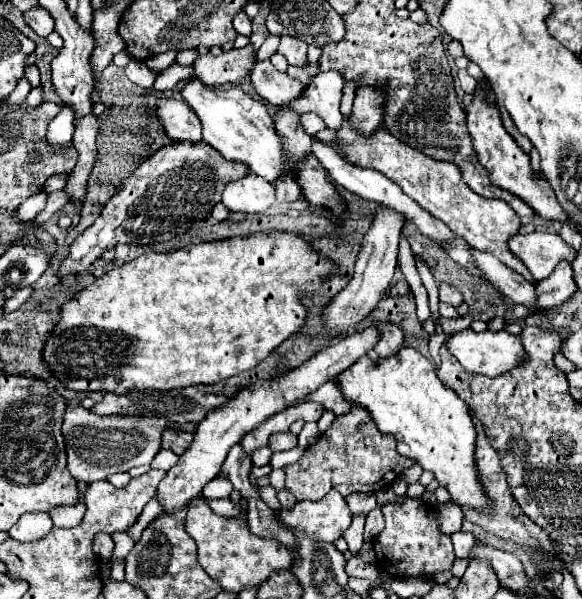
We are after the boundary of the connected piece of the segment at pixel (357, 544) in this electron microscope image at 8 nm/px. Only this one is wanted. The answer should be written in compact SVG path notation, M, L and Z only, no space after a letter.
M353 516L353 524L343 534L343 538L349 544L351 556L359 556L359 550L363 546L363 526L365 526L365 516Z

